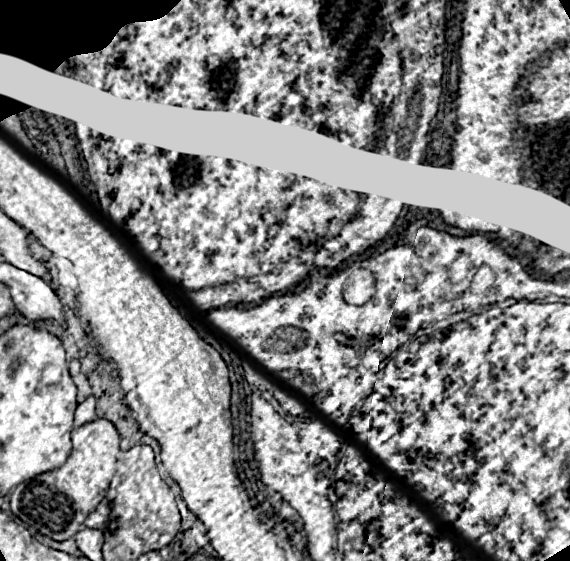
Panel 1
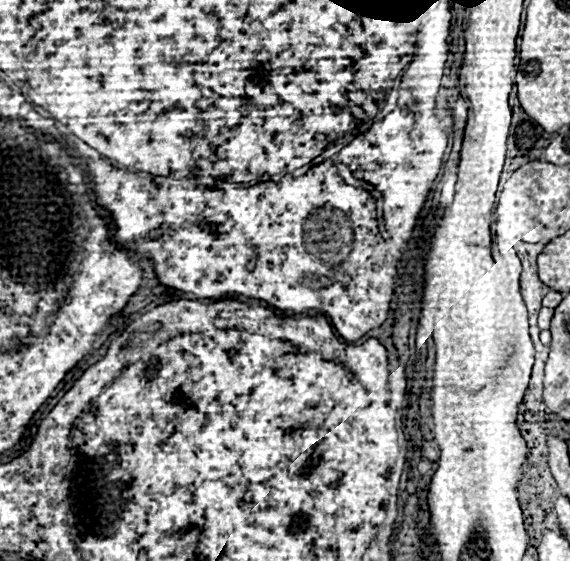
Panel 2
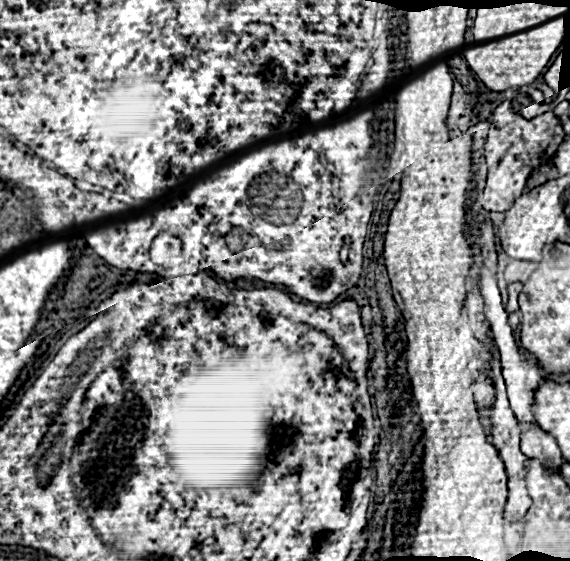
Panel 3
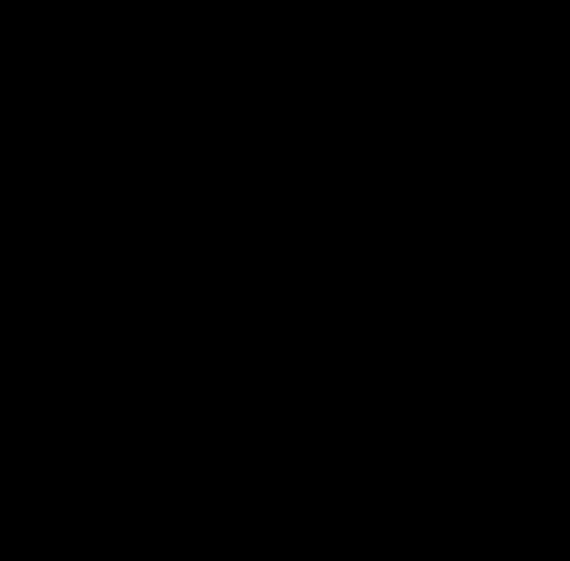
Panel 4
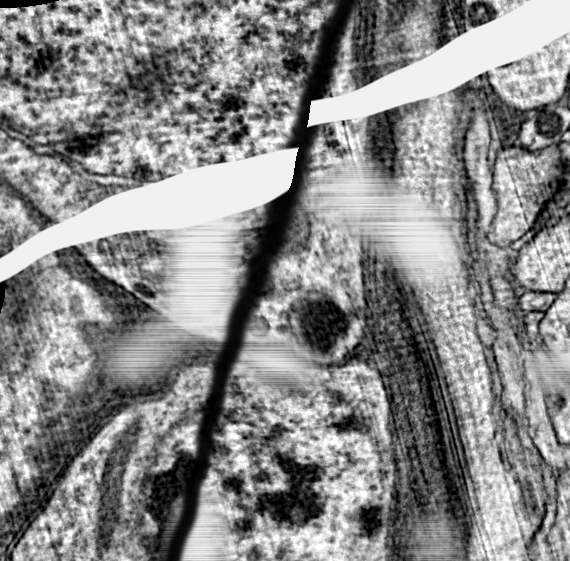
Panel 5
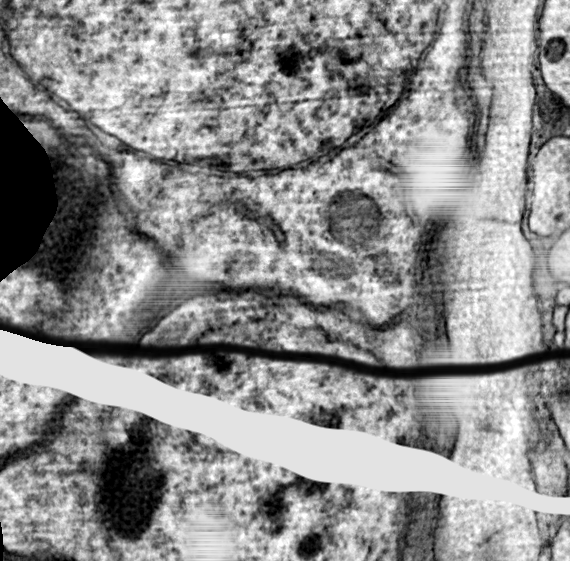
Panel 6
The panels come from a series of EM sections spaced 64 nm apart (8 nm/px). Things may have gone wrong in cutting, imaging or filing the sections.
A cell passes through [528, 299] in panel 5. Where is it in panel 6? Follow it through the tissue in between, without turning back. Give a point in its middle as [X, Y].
[566, 296]

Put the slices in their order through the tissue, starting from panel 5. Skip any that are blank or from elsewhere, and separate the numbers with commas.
5, 3, 1, 6, 2

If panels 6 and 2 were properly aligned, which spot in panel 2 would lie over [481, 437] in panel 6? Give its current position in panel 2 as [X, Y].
[464, 462]

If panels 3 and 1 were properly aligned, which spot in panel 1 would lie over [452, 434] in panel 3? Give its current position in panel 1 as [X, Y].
[73, 224]

